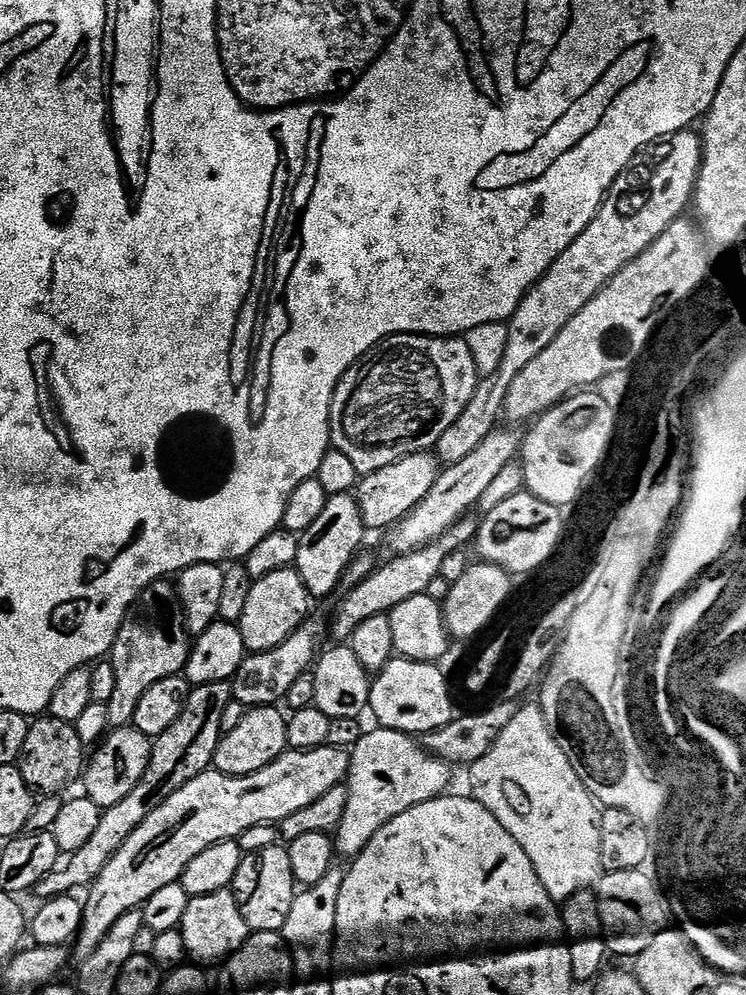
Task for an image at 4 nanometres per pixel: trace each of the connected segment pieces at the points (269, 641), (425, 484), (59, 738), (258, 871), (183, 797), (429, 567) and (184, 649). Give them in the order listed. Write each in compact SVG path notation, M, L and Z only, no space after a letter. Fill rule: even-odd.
M295 567L274 570L274 574L266 574L260 580L253 580L238 625L247 651L268 652L282 646L309 619L308 603L310 603L308 587L296 573Z
M431 451L410 454L382 470L374 470L367 473L359 481L358 499L360 502L360 513L365 529L372 528L391 529L400 523L405 516L416 509L418 502L430 494L430 486L440 476L442 465Z
M44 714L30 723L30 734L26 734L26 746L18 761L22 778L40 794L60 794L63 788L81 779L86 767L86 746L78 738L75 724L67 724L58 718ZM85 752L85 756L84 756Z
M273 846L241 855L238 874L230 891L238 902L242 918L246 918L249 933L283 933L286 918L290 918L290 906L294 906L298 891L294 870L290 870L290 854L287 847Z
M325 746L289 750L270 762L270 766L249 776L224 776L218 771L209 770L186 782L186 786L174 790L174 794L170 794L170 798L166 798L166 802L162 802L162 806L158 806L158 810L154 810L154 814L150 814L150 818L146 818L146 822L142 822L142 826L138 826L138 830L134 830L130 838L126 838L126 842L122 842L122 850L118 850L118 854L114 854L114 858L106 862L102 874L98 874L96 881L87 889L88 897L84 896L82 900L80 930L74 937L75 959L82 961L90 958L102 938L110 932L110 926L114 926L114 922L118 922L122 914L143 906L151 896L158 894L158 890L162 890L162 886L177 883L186 866L190 866L190 861L198 858L202 850L223 840L236 840L243 832L250 830L250 826L279 825L281 820L290 818L290 814L303 810L305 806L310 806L310 802L322 798L322 794L330 790L330 786L345 783L348 758L349 753L342 748Z
M469 514L464 519L459 520L454 527L446 530L437 540L432 540L429 544L421 544L413 552L399 553L386 564L380 565L359 582L359 584L349 587L341 598L340 605L336 608L336 613L332 616L332 626L330 622L330 636L336 642L351 641L354 630L362 626L362 622L368 618L383 616L392 611L394 606L398 606L407 599L425 595L430 586L430 582L440 575L442 563L446 562L449 554L454 554L467 549L476 539L478 531L478 520L475 515Z
M167 579L155 580L140 595L138 603L124 619L110 653L110 663L114 666L114 695L107 705L109 729L129 727L139 699L146 690L156 682L181 675L192 650L193 645L186 631L177 585Z

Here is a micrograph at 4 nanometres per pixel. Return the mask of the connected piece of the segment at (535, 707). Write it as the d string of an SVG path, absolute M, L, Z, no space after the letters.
M539 703L520 706L489 752L470 765L470 771L471 795L486 806L486 810L490 810L490 814L494 814L494 818L506 826L510 838L514 838L514 842L526 850L526 858L530 858L534 866L534 874L538 874L552 900L569 900L574 894L591 889L599 881L602 875L601 809L578 778L574 766L570 766L566 754L562 754L562 746L554 742L554 734L550 734L550 726L546 726Z

